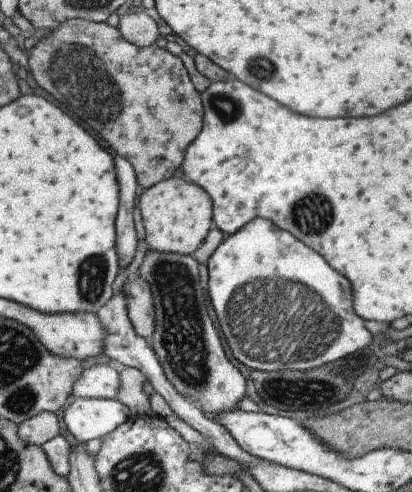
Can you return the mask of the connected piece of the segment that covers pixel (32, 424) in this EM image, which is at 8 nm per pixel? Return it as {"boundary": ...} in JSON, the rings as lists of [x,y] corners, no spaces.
{"boundary":[[[43,411],[41,414],[22,422],[19,425],[19,438],[27,444],[38,447],[49,442],[51,438],[62,434],[63,426],[59,426],[59,418],[51,411]]]}

